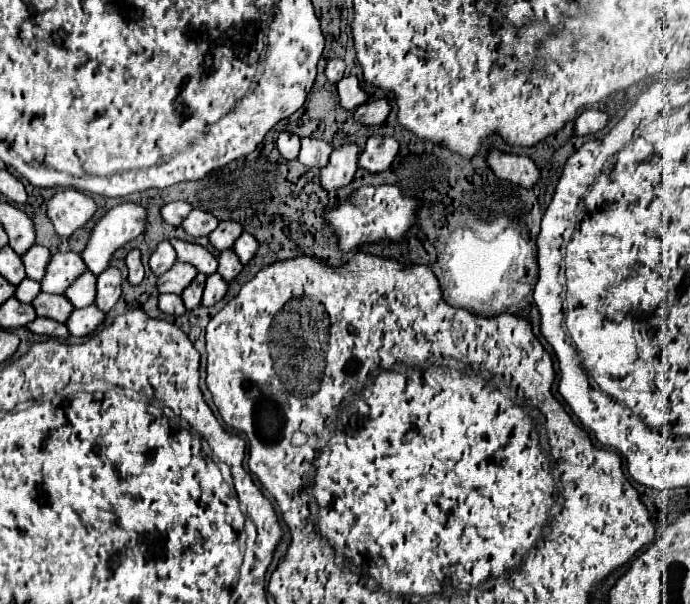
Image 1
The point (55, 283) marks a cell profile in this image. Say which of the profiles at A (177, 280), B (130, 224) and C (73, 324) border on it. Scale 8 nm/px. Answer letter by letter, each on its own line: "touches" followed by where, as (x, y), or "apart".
A: apart
B: touches (84, 261)
C: apart

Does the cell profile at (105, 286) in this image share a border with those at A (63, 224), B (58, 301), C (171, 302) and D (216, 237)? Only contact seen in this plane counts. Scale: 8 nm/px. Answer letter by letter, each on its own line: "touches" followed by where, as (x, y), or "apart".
A: apart
B: apart
C: apart
D: apart

